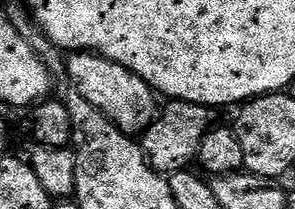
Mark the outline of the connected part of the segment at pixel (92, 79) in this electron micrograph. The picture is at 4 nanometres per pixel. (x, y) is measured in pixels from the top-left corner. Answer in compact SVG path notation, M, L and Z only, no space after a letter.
M76 52L66 58L67 76L71 79L72 86L79 91L78 99L89 102L92 108L108 116L121 131L128 134L142 134L155 122L157 93L137 74L93 52Z

